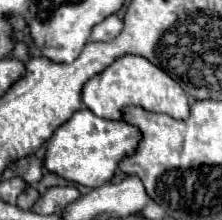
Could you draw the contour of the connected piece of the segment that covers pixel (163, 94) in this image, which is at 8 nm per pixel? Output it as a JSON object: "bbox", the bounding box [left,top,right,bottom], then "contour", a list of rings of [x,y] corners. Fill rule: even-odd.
{"bbox":[82,54,190,120],"contour":[[[134,54],[118,58],[104,72],[90,78],[82,88],[82,102],[96,116],[104,116],[108,120],[120,120],[120,110],[126,106],[142,106],[148,108],[150,112],[164,112],[180,120],[186,120],[190,114],[188,98],[186,92],[180,88],[180,84],[146,58]]]}

